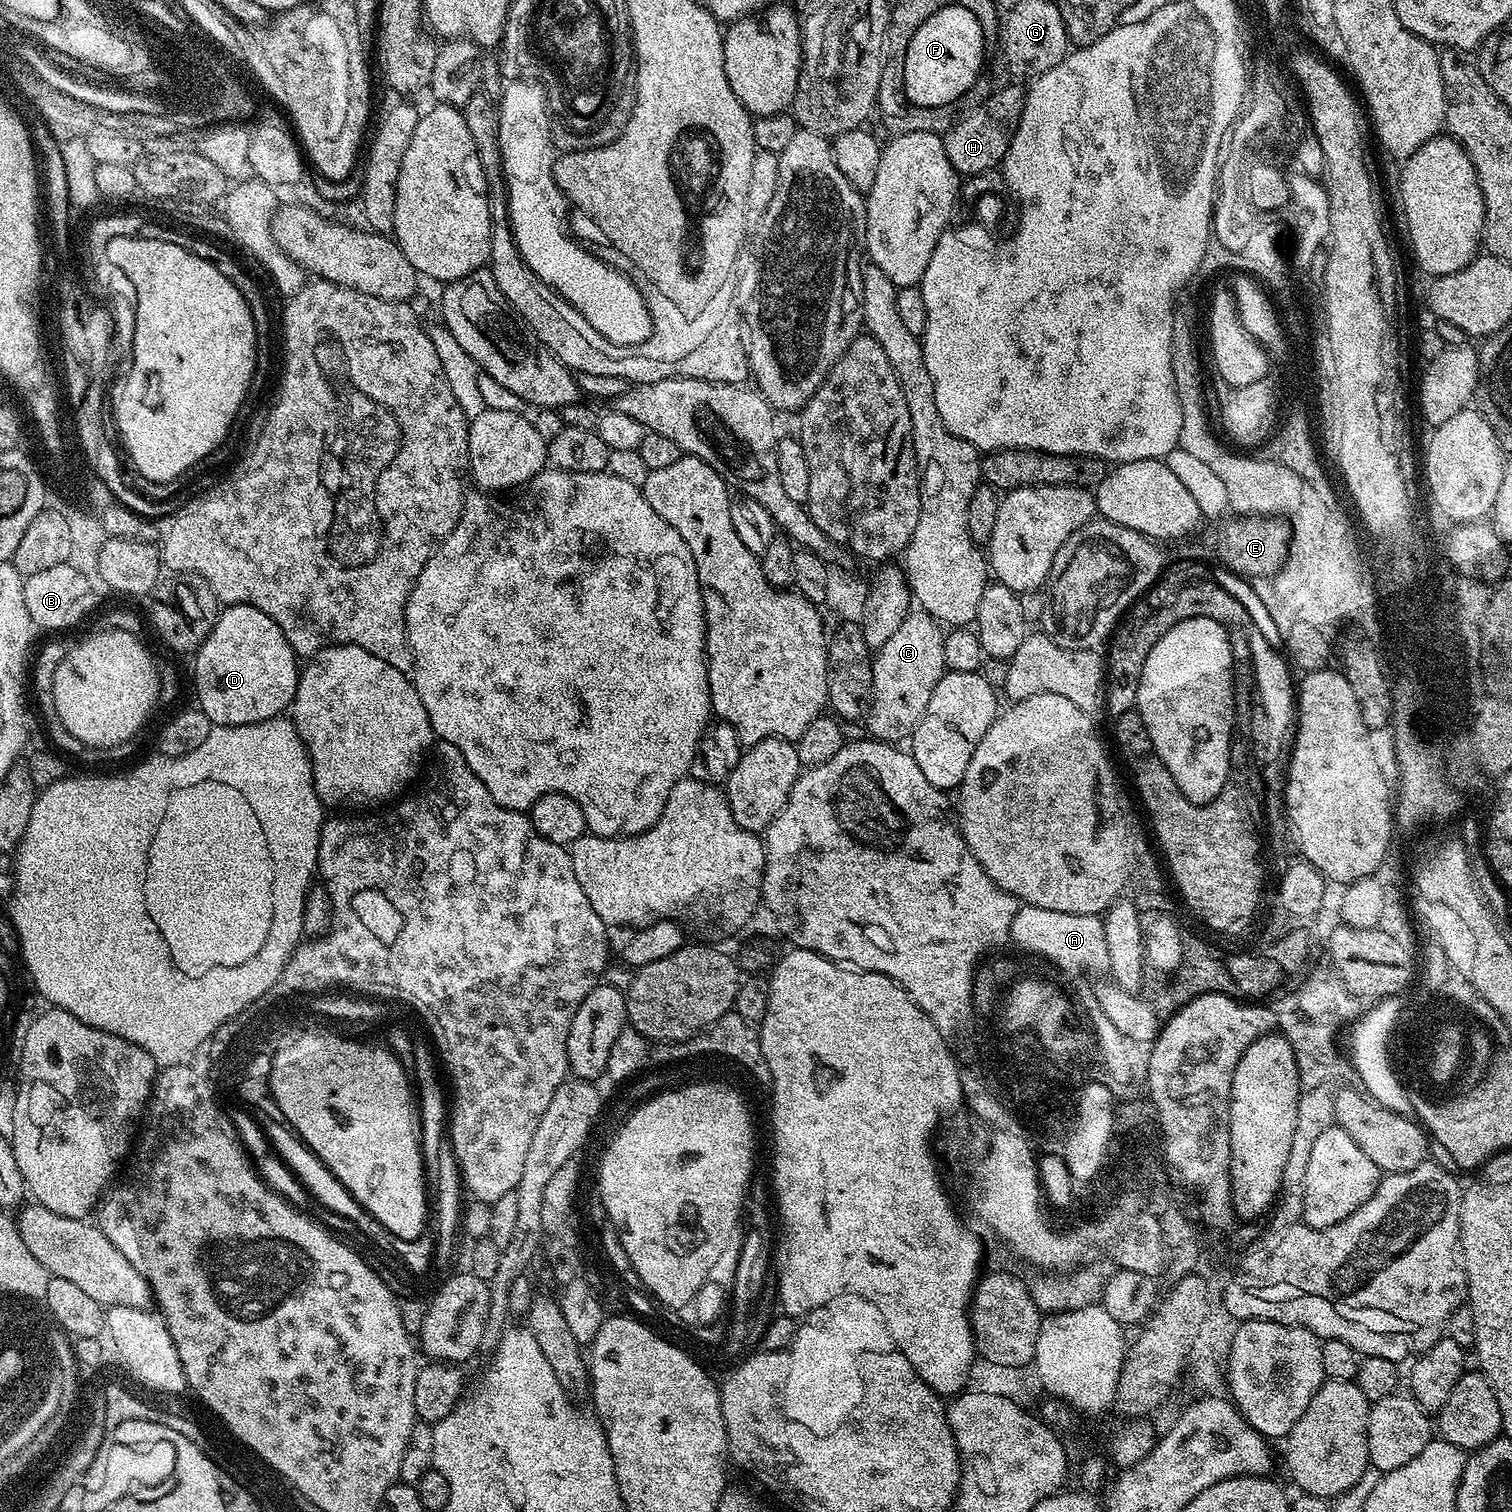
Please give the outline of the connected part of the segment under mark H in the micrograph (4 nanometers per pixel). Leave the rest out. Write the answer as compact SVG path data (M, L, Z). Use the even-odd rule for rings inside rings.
M1008 82L1005 88L997 90L993 96L988 96L969 116L955 121L948 131L943 133L946 146L946 158L950 158L950 166L960 173L961 177L979 176L981 172L991 172L1003 161L1008 153L1008 143L1018 130L1020 115L1024 109L1025 89L1019 88L1019 83Z

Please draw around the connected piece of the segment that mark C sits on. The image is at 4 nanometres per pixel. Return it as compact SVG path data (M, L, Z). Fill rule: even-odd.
M923 610L909 611L908 617L894 630L894 635L882 647L875 649L872 658L872 699L866 713L867 735L895 745L904 742L918 726L934 686L946 671L942 658L945 629L939 620ZM904 740L904 741L900 741Z

